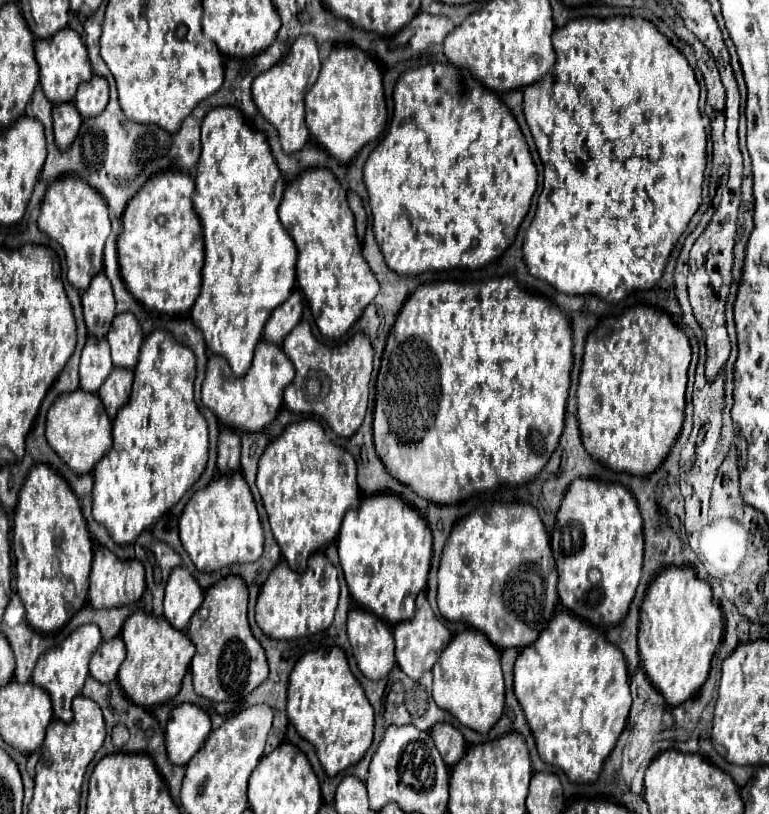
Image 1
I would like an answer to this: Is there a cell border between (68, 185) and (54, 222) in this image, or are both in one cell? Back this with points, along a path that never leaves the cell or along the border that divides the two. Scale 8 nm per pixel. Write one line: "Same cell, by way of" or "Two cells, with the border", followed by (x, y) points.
Same cell, by way of (58, 192), (55, 221)

